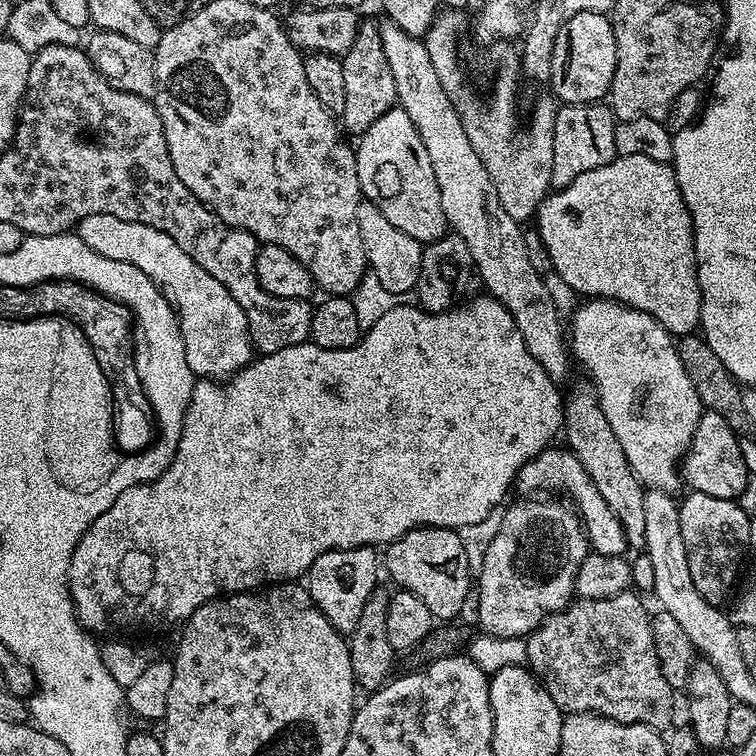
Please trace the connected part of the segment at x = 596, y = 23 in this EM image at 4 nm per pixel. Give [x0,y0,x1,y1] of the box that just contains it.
[551,12,616,105]

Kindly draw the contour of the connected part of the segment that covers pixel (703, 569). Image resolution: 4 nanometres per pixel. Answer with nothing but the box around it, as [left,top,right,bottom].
[679,491,750,606]

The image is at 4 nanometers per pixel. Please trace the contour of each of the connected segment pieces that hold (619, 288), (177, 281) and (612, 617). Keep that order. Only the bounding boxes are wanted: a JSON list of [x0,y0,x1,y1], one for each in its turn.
[[534,154,700,337],[78,214,254,382],[526,590,676,730]]

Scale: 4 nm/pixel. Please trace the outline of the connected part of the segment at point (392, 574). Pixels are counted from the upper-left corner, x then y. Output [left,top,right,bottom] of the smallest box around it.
[382,528,474,621]

